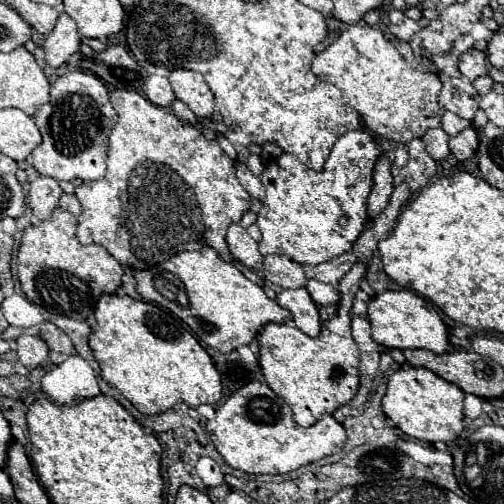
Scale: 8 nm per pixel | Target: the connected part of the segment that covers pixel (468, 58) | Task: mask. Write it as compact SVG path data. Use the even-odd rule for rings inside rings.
M471 48L465 54L461 54L461 58L459 58L459 72L463 76L467 76L469 80L475 80L475 78L479 78L483 74L487 76L489 72L487 72L485 54L481 50L477 50L477 48Z

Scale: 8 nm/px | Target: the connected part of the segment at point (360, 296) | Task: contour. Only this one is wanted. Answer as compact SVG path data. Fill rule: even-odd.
M359 290L357 294L355 294L355 302L353 302L353 314L359 314L359 316L365 316L367 314L367 304L369 304L369 294L365 294L363 290Z

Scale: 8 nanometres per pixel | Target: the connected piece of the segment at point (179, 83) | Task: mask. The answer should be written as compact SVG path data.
M177 68L171 70L169 82L179 100L183 100L199 118L211 118L215 110L215 96L209 92L203 76L199 72Z

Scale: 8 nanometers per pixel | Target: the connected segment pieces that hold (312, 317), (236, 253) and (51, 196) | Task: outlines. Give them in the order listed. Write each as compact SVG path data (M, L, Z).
M295 288L295 290L283 290L281 294L277 294L275 302L281 308L287 308L291 312L291 318L295 322L295 326L309 334L309 336L317 336L319 334L319 314L317 314L317 306L315 302L309 298L305 288Z
M231 224L227 230L227 244L233 258L249 266L251 270L259 272L263 264L263 254L257 248L257 242L245 232L241 224Z
M37 176L33 182L29 182L27 190L27 202L37 216L37 220L47 220L57 206L63 190L57 180L49 176Z

